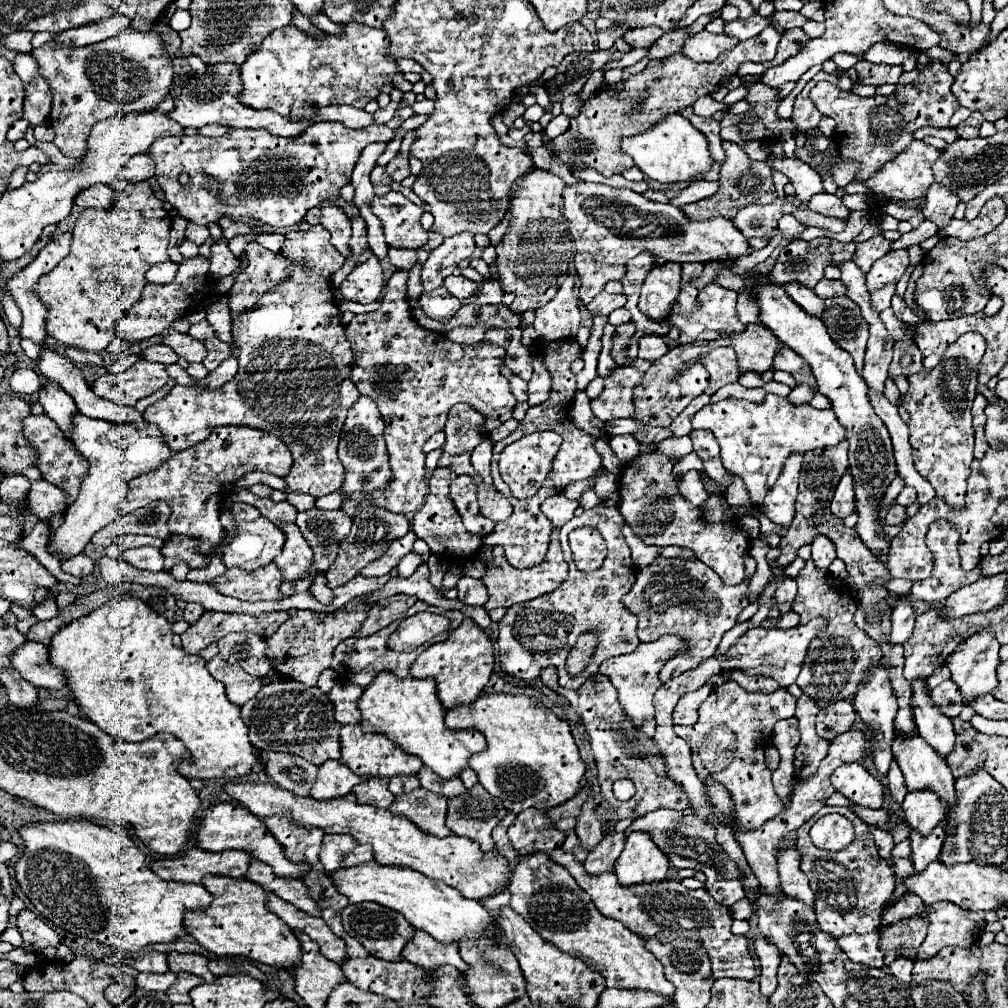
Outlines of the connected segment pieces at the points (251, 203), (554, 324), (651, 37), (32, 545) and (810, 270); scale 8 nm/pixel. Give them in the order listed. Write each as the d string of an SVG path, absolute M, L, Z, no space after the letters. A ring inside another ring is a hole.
M320 122L312 124L306 132L296 138L282 138L274 136L268 130L240 130L228 128L228 132L220 138L204 138L196 136L176 136L176 138L160 138L152 144L150 156L156 160L156 180L162 186L166 200L180 212L182 218L196 222L196 224L210 224L218 222L222 216L232 220L240 218L254 218L262 220L262 224L274 228L292 228L298 224L306 212L326 200L334 202L338 208L344 210L348 220L358 218L358 206L354 202L346 202L340 196L340 188L348 184L348 178L362 154L362 150L372 142L390 142L394 132L384 124L372 124L364 130L346 128L340 122ZM182 172L190 174L190 184L182 186L178 176Z
M568 276L558 294L546 306L536 310L534 330L538 332L538 340L576 338L580 328L580 308L574 288L574 278Z
M649 26L646 28L629 30L624 34L623 38L628 44L636 48L651 46L662 35L663 32L659 27Z
M38 522L30 534L22 536L19 542L20 547L36 557L59 582L79 584L81 579L65 573L61 569L61 562L47 552L46 545L49 534L49 526L46 523Z
M828 238L816 240L796 240L786 246L774 264L770 274L772 284L786 284L788 280L798 280L800 284L814 288L820 278L824 278L824 268L832 262L844 262L852 258L856 242L836 242Z

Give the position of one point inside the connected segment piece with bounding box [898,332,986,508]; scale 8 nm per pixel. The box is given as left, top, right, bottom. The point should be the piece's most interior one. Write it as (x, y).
(941, 435)

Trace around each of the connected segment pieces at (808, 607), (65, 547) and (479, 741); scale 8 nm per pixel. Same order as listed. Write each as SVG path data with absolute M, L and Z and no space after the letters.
M806 560L804 568L800 570L798 578L798 594L794 600L792 610L800 616L798 624L806 624L812 620L812 616L826 616L828 628L812 638L806 658L802 662L800 676L796 684L802 688L806 696L810 696L820 708L834 704L838 700L848 700L848 696L854 696L858 686L866 682L866 670L874 668L880 658L882 650L880 644L866 636L864 630L860 630L854 624L854 612L856 612L856 600L850 594L850 586L836 578L828 570L820 570L814 566L812 560Z
M76 414L76 418L72 420L68 438L74 442L76 450L90 462L90 470L82 482L80 496L66 510L64 524L56 530L54 536L50 536L48 552L60 552L66 558L72 558L84 550L84 546L98 530L106 528L120 516L118 506L122 500L126 500L128 482L140 474L156 470L174 452L164 444L154 424L144 424L144 428L136 424L116 426L108 424L106 420L92 420L82 414Z
M380 672L358 698L358 710L362 712L360 726L364 730L380 730L394 744L410 754L418 756L424 766L432 768L442 778L456 776L466 768L472 752L486 748L484 736L474 730L452 730L444 724L444 706L436 694L436 682L432 678L396 678L392 672Z

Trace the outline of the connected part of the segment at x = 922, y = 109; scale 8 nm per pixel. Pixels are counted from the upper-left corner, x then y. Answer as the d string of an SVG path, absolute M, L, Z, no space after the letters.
M930 58L926 68L920 70L920 76L912 84L898 84L896 92L890 96L872 96L872 98L860 98L852 92L840 90L838 86L830 82L818 82L810 98L814 106L820 110L820 114L834 118L836 130L834 130L834 142L838 144L838 150L844 158L856 160L862 164L860 172L856 174L856 182L866 182L868 176L876 174L878 168L882 168L888 160L898 156L912 140L914 132L922 126L936 126L946 128L952 114L960 108L956 104L950 86L952 76L940 60Z

